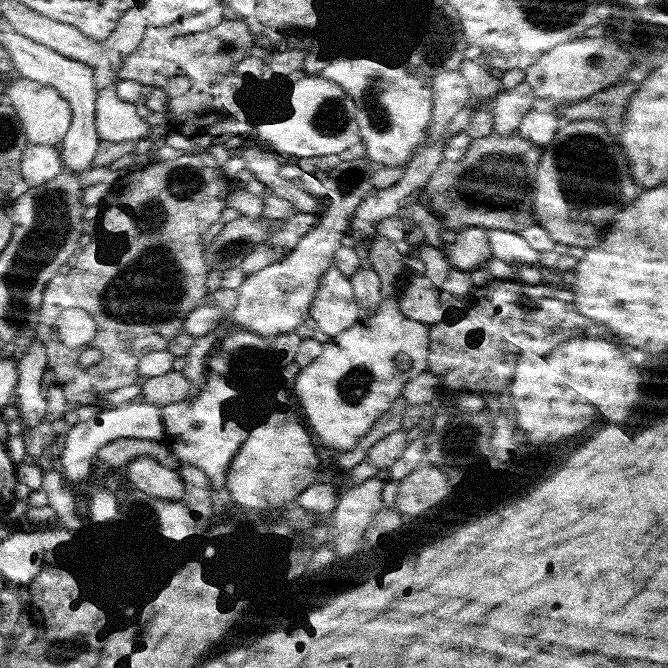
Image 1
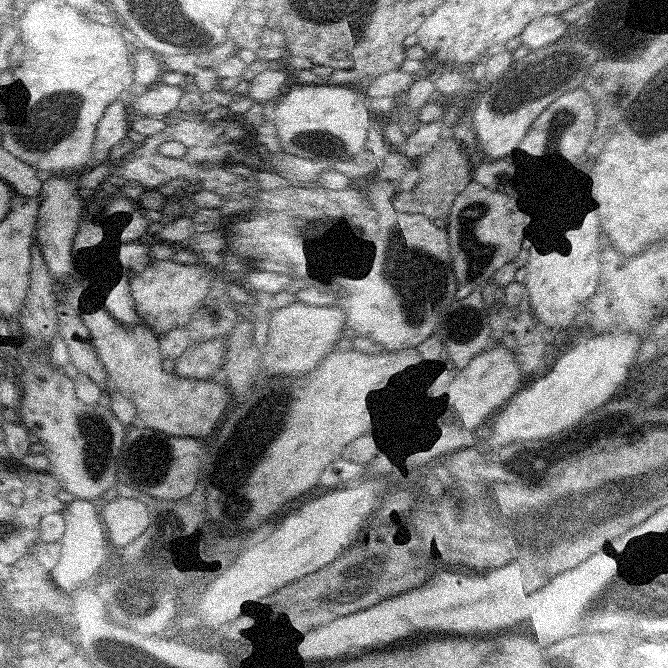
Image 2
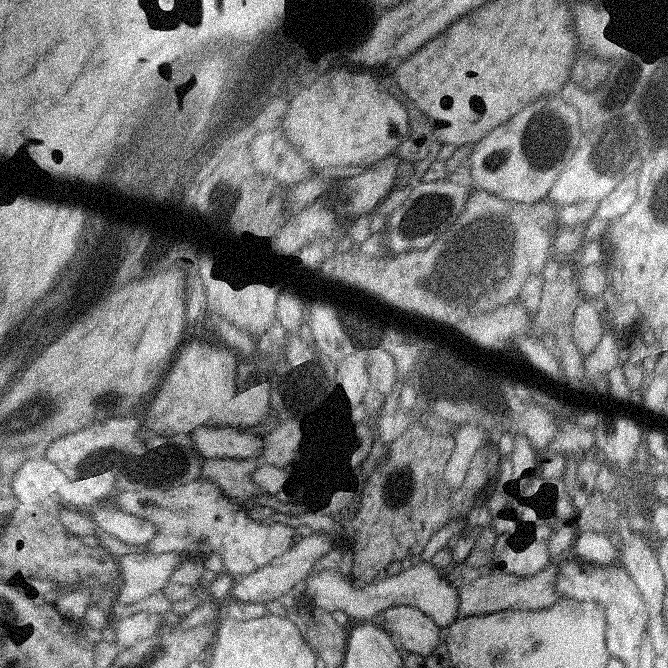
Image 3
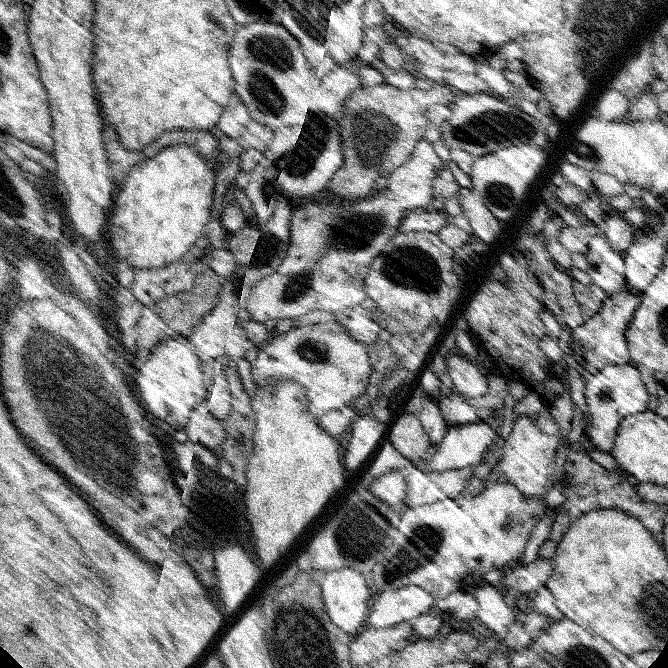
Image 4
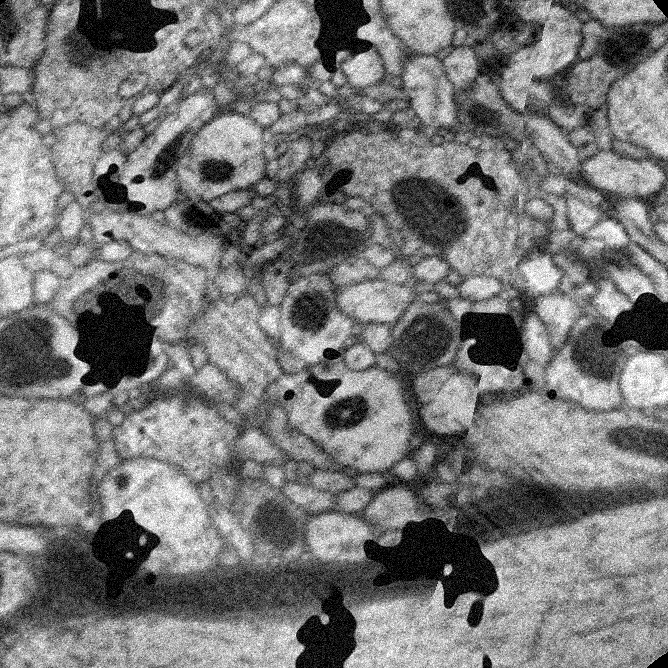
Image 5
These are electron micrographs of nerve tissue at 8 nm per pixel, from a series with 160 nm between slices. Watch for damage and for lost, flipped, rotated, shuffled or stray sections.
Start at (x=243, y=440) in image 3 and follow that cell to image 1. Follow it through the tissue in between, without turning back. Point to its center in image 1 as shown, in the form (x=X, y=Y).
(x=196, y=495)

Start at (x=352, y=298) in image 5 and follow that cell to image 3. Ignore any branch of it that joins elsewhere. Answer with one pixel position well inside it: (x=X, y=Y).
(x=351, y=382)

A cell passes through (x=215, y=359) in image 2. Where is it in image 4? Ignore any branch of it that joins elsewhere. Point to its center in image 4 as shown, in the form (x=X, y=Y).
(x=411, y=442)

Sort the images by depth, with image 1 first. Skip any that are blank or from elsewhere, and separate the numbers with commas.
1, 5, 3, 4, 2

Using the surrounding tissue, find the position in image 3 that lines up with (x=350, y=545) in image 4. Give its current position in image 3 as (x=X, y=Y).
(x=148, y=461)

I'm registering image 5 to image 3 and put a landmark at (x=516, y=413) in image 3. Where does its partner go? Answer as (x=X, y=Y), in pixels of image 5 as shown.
(x=293, y=158)

